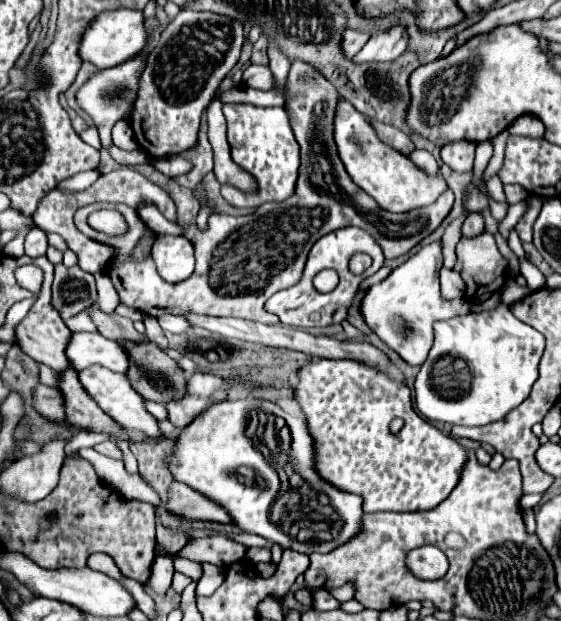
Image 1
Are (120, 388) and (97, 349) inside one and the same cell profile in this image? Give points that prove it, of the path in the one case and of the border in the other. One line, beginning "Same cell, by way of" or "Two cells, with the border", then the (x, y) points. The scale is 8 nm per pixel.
Two cells, with the border (79, 372), (81, 370), (87, 369), (88, 367), (95, 366), (95, 364), (100, 364), (101, 366), (107, 367), (110, 371), (127, 374)

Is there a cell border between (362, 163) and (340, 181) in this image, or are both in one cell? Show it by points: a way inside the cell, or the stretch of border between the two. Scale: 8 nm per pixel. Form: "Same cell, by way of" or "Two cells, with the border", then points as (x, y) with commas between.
Two cells, with the border (334, 117), (334, 141), (337, 145), (338, 155), (348, 175), (382, 209), (391, 211)

